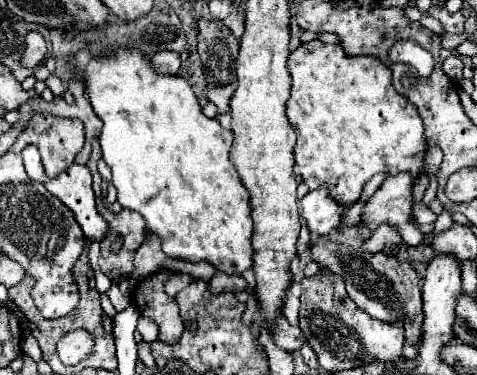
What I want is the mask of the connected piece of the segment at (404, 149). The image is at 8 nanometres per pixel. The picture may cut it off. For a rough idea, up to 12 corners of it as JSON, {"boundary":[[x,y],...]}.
{"boundary":[[311,40],[285,114],[309,190],[423,172],[415,106],[379,58]]}

